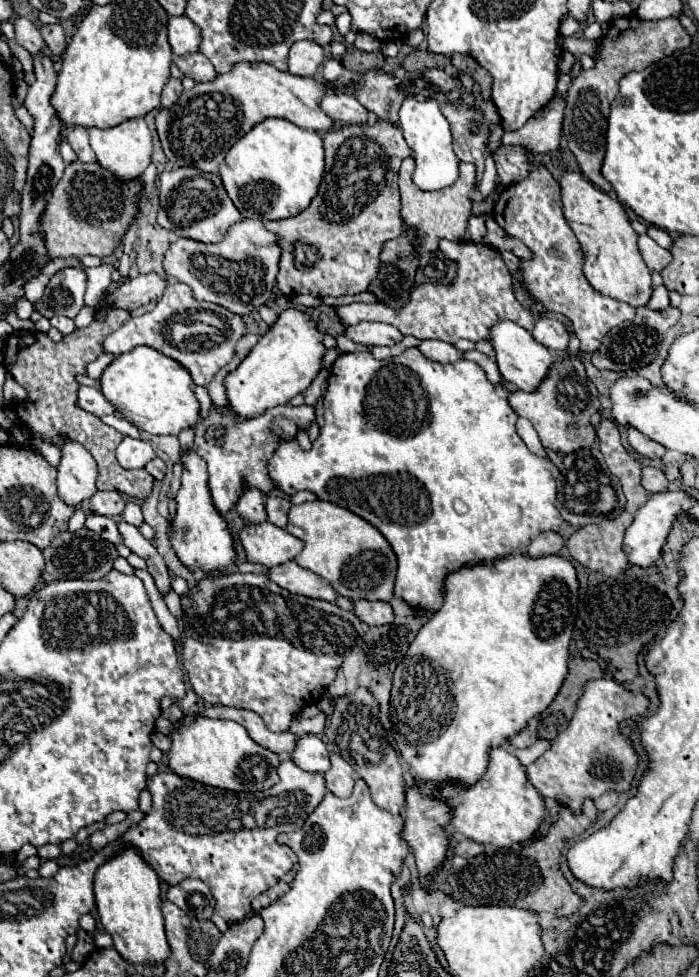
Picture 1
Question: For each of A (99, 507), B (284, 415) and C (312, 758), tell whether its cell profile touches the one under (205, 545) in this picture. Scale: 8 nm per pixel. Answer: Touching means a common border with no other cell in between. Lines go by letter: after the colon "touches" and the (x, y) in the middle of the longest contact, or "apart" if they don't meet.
A: apart
B: touches (208, 481)
C: apart

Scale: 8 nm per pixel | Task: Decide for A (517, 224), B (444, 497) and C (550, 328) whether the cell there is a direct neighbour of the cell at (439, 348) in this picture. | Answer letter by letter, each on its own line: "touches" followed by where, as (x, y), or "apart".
A: apart
B: touches (432, 359)
C: apart

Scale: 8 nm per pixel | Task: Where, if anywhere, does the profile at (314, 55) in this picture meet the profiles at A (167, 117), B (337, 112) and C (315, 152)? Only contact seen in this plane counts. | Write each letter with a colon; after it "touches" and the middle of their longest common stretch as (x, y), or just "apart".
A: touches (302, 75)
B: apart
C: apart

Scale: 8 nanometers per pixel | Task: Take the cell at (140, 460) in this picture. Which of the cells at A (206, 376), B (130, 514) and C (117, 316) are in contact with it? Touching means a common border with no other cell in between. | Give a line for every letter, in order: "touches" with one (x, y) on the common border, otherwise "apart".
A: apart
B: apart
C: touches (119, 462)

